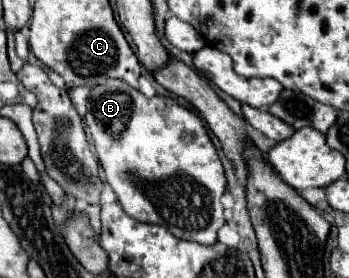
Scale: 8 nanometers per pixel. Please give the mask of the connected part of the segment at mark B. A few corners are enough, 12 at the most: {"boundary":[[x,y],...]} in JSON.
{"boundary":[[122,79],[86,123],[128,215],[216,243],[226,177],[196,113]]}

